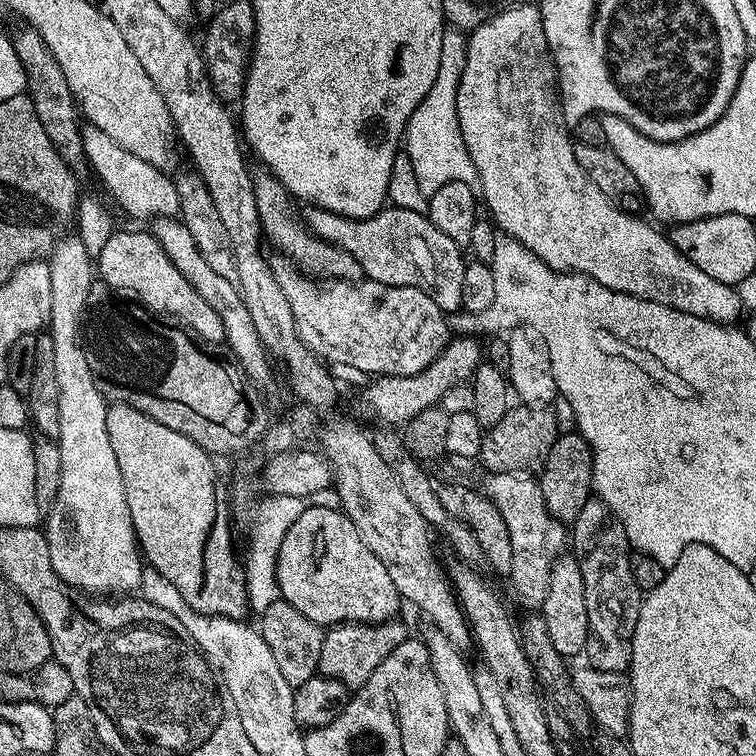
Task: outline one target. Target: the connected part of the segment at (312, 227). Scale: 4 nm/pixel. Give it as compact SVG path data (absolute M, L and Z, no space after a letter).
M304 206L299 219L312 235L346 250L358 262L367 279L380 284L420 288L438 302L446 314L459 313L464 308L464 270L466 259L461 245L434 226L423 211L385 206L377 216L351 220L325 208Z

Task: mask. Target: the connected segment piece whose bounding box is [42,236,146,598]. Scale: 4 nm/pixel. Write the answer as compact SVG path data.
M76 236L58 240L51 252L52 256L47 261L51 290L48 315L50 328L52 324L50 343L60 391L58 441L61 476L42 531L50 550L50 566L54 566L60 580L67 578L79 587L98 590L102 597L116 598L121 594L135 593L132 591L143 585L146 564L138 547L122 470L118 470L118 458L114 458L110 434L106 434L108 404L98 377L90 370L90 362L86 362L80 345L80 311L94 283L94 260L83 241Z

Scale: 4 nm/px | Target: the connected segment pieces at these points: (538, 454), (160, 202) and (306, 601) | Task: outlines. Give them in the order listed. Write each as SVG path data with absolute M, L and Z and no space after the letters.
M548 406L519 407L509 407L502 418L498 419L498 422L484 433L482 450L478 460L479 463L482 462L488 467L489 473L535 473L543 468L546 454L550 454L550 446L554 446L558 433L553 409Z
M87 122L81 123L80 148L86 159L92 163L94 171L100 175L102 183L108 187L108 192L132 216L176 216L180 211L180 199L176 189L176 181L163 172L163 167L138 158L138 154L130 154L110 134L98 130L98 126Z
M312 506L305 507L304 512L298 518L298 522L294 522L285 536L285 542L282 544L280 563L277 566L277 578L280 583L280 596L289 600L298 610L302 610L302 614L306 614L306 618L310 618L314 623L321 626L339 626L341 624L382 624L393 619L392 616L399 610L402 605L402 597L398 589L394 586L394 578L390 578L388 567L373 554L370 546L366 546L366 542L360 537L359 530L354 526L351 518L344 515L343 511L337 510L332 506Z

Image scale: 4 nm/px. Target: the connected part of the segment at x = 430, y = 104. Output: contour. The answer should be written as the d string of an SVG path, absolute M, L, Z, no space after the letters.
M460 30L445 31L442 38L442 58L438 66L438 78L434 78L434 86L430 90L430 94L408 119L407 130L404 132L404 150L414 161L421 186L430 192L436 191L448 181L461 179L463 175L461 173L462 164L464 164L463 157L454 154L441 155L440 151L446 142L445 133L443 134L444 128L452 126L452 116L446 117L446 98L455 101L456 96L452 90L458 90L460 86L467 58L465 33Z

